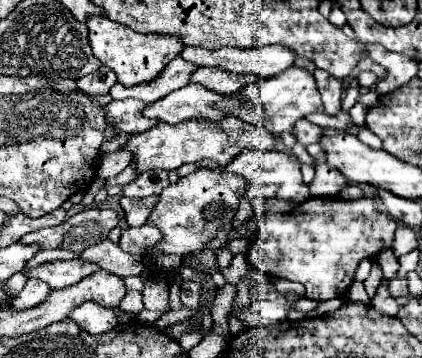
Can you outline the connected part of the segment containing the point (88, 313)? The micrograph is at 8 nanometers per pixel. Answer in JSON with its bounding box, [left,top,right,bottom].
[69,302,119,334]

